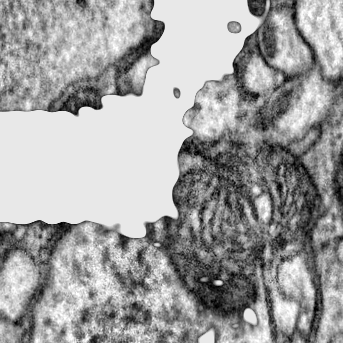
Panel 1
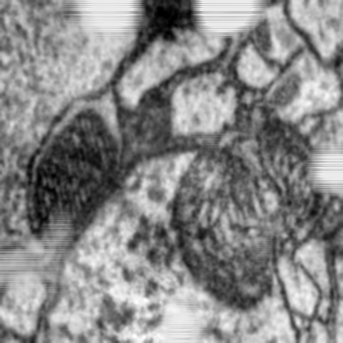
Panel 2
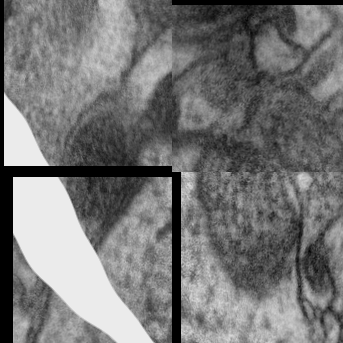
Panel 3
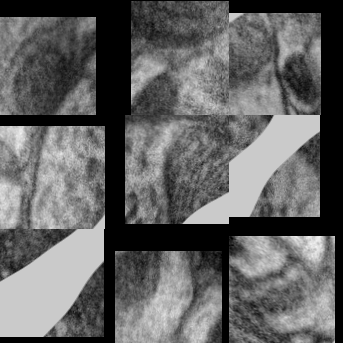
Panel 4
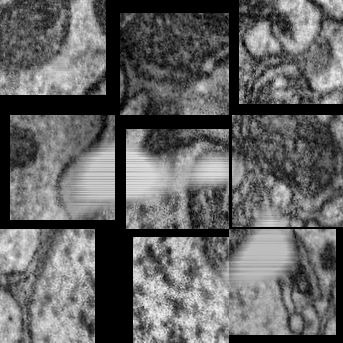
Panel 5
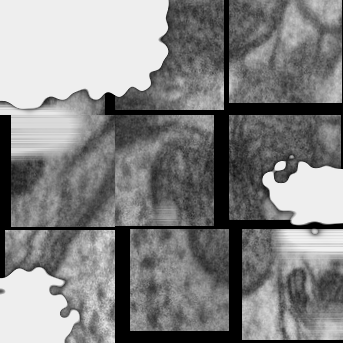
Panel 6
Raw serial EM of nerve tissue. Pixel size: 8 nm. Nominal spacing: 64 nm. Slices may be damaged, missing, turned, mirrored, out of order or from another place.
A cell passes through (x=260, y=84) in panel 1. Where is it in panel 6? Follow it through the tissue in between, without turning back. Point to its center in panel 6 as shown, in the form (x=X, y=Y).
(x=262, y=54)

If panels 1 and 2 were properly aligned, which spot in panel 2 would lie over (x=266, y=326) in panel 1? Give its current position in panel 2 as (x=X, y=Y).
(x=283, y=318)

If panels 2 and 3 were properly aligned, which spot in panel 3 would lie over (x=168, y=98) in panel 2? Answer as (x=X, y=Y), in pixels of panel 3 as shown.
(x=174, y=98)

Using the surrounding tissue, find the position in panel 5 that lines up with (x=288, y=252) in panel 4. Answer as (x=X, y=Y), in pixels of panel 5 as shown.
(x=318, y=15)

